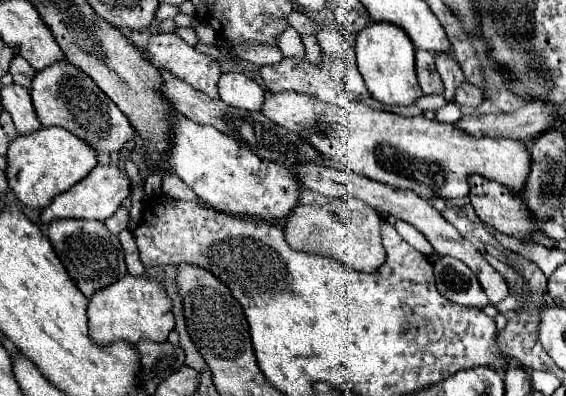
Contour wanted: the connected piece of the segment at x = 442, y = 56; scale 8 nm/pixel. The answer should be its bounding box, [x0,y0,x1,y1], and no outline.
[435,53,465,101]

